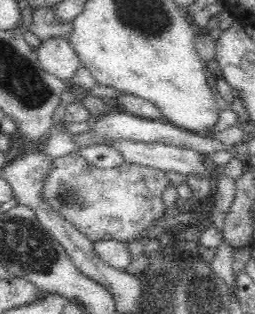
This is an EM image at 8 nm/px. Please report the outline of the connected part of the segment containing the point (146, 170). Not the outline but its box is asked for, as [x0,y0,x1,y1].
[43,154,169,243]

